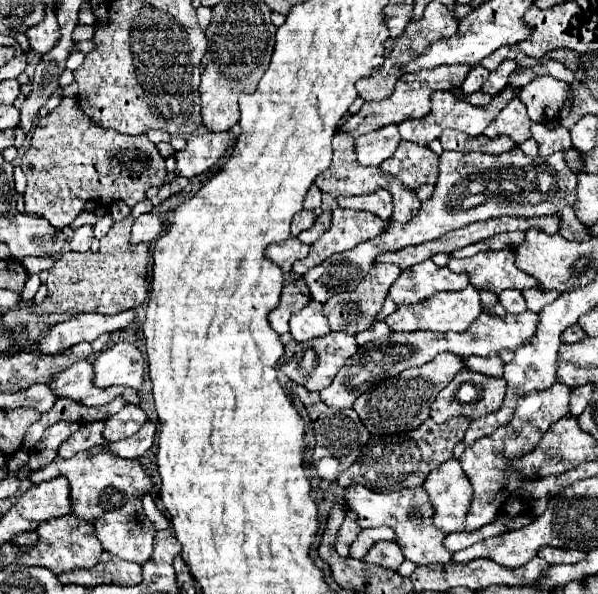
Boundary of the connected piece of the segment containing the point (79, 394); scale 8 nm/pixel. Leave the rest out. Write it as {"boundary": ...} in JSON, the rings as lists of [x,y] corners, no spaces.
{"boundary":[[[79,361],[73,367],[55,375],[55,379],[51,379],[51,383],[47,383],[47,385],[57,393],[57,397],[71,397],[73,401],[81,401],[87,407],[105,405],[105,403],[113,401],[115,397],[123,397],[129,405],[139,405],[141,397],[135,389],[131,389],[131,387],[99,389],[99,387],[95,387],[93,377],[95,377],[93,365],[89,361]]]}

